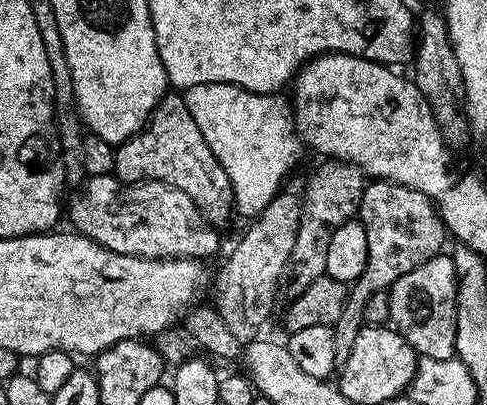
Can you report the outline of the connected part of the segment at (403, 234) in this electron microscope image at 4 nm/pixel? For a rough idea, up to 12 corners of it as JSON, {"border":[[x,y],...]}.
{"border":[[382,180],[357,218],[367,263],[334,324],[353,352],[369,296],[444,249],[436,203]]}

